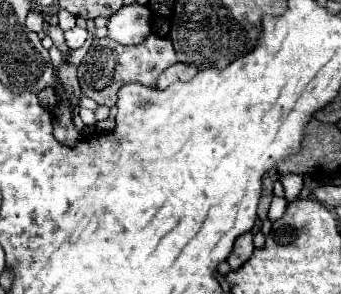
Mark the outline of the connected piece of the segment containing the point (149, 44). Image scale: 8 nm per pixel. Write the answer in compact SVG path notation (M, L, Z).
M149 35L143 43L133 45L133 47L117 45L117 43L111 43L111 39L103 37L103 39L91 43L87 55L83 57L81 65L77 67L77 73L79 73L81 91L87 97L97 101L99 105L113 107L117 103L117 91L125 83L141 83L147 87L155 87L159 75L173 63L177 63L177 55L167 37Z

